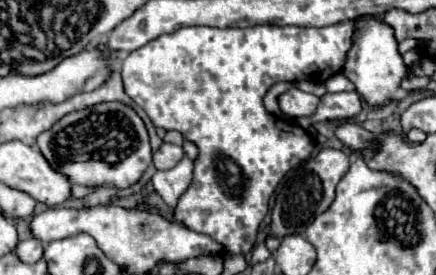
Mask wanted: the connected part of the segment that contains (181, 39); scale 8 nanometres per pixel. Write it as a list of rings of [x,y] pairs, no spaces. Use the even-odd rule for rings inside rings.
[[[340,22],[340,24],[332,24],[326,28],[312,28],[312,26],[248,26],[248,28],[210,28],[210,26],[188,26],[188,28],[180,28],[172,34],[164,34],[152,42],[148,42],[146,46],[134,50],[122,64],[122,80],[124,80],[124,90],[126,94],[144,108],[144,112],[148,114],[148,118],[154,122],[154,126],[166,128],[166,130],[178,130],[182,132],[184,140],[190,140],[198,146],[200,154],[196,158],[196,168],[194,168],[194,180],[190,184],[190,188],[184,192],[184,196],[180,198],[174,214],[176,218],[188,226],[194,232],[200,234],[208,234],[212,240],[220,242],[220,246],[224,246],[222,258],[228,256],[236,256],[236,254],[248,254],[256,242],[256,232],[260,222],[264,220],[266,212],[268,212],[268,200],[274,194],[276,186],[280,184],[280,180],[286,176],[288,170],[292,170],[294,166],[298,166],[300,162],[308,160],[312,150],[314,150],[314,140],[312,136],[300,128],[298,124],[290,124],[278,116],[270,116],[264,106],[262,106],[262,98],[268,92],[270,86],[274,86],[276,82],[296,82],[296,80],[310,80],[310,82],[324,82],[338,74],[344,68],[344,58],[352,46],[352,34],[356,32],[356,22]]]

